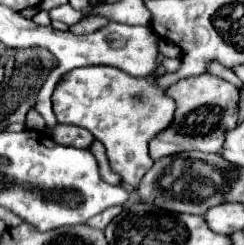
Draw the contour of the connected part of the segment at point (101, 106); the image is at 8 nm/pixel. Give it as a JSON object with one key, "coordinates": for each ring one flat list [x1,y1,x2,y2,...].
{"coordinates":[[87,66,66,72,52,94,52,110,58,122,90,130,94,138,106,146,112,170,122,176,122,182,134,188,154,164,148,154,150,140,168,128,174,118,176,104,168,98,166,90,156,84,156,78,164,74,166,70,162,66,156,74,150,74,150,78,136,78,111,66]]}

